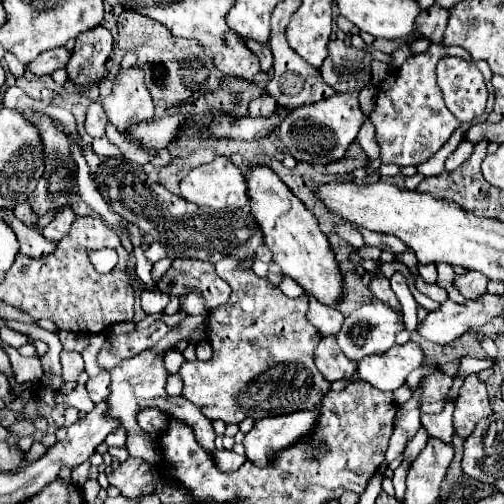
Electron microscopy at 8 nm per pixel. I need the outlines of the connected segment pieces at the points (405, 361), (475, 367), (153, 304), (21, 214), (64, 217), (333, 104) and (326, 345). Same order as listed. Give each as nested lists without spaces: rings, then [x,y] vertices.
[[[407,342],[403,346],[393,346],[383,354],[371,354],[359,362],[357,378],[369,382],[379,390],[397,390],[405,384],[411,370],[419,368],[425,358],[417,342]]]
[[[465,356],[462,358],[460,363],[459,371],[456,374],[457,376],[463,376],[466,378],[471,374],[478,374],[481,370],[489,369],[493,366],[493,362],[488,359],[476,359],[470,356]]]
[[[143,292],[141,294],[141,306],[147,314],[163,314],[169,300],[171,298],[163,292]]]
[[[23,202],[23,204],[17,204],[15,208],[13,208],[13,214],[23,222],[23,224],[27,224],[27,226],[31,226],[35,220],[37,220],[37,214],[33,212],[33,208],[31,208],[31,204],[27,204],[27,202]]]
[[[67,208],[67,210],[61,212],[61,214],[59,214],[59,216],[57,216],[57,218],[47,226],[47,228],[43,228],[41,234],[43,234],[47,240],[59,242],[59,240],[69,232],[73,220],[75,220],[75,214],[73,214],[71,208]]]
[[[359,92],[335,94],[327,100],[321,100],[321,102],[303,106],[303,108],[295,108],[283,118],[281,128],[279,128],[279,138],[297,162],[331,164],[345,156],[347,148],[355,142],[357,132],[365,120],[365,116],[359,108],[357,96],[359,96]]]
[[[335,336],[321,338],[317,350],[315,350],[315,364],[319,372],[329,380],[351,380],[355,374],[355,362],[347,360],[343,352],[337,348]]]

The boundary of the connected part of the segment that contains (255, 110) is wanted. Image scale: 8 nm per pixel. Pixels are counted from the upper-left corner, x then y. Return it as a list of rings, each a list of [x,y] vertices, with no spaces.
[[[259,96],[249,102],[249,114],[251,116],[271,116],[277,108],[277,102],[271,96]]]

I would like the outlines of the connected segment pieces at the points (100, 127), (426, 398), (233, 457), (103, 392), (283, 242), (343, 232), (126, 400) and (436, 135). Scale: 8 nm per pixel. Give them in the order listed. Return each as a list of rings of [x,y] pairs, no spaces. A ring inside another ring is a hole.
[[[91,102],[87,108],[87,118],[85,118],[85,132],[91,138],[103,138],[105,136],[105,124],[107,124],[107,116],[105,110],[99,102]]]
[[[435,370],[431,372],[427,378],[421,380],[421,412],[429,412],[429,414],[439,414],[443,410],[443,400],[449,392],[451,386],[451,378],[441,372]]]
[[[217,450],[215,454],[215,464],[217,468],[221,468],[221,472],[235,472],[247,458],[245,456],[239,456],[239,454],[233,454],[231,450]]]
[[[103,370],[99,376],[90,377],[85,386],[91,400],[99,404],[103,398],[107,398],[109,392],[109,372]]]
[[[253,166],[247,176],[247,194],[251,200],[251,214],[257,220],[265,246],[273,252],[273,262],[281,272],[293,278],[307,294],[313,294],[327,306],[337,306],[343,280],[335,264],[335,254],[327,236],[319,230],[317,218],[303,206],[299,198],[281,182],[269,166]]]
[[[341,222],[339,226],[337,226],[337,234],[341,236],[341,238],[345,238],[351,246],[355,246],[355,248],[361,248],[363,244],[365,244],[365,240],[363,240],[363,234],[357,230],[357,226],[353,226],[353,224],[347,224],[347,222]]]
[[[203,314],[203,316],[185,316],[175,328],[171,328],[161,340],[159,344],[155,344],[155,348],[147,350],[147,352],[139,352],[139,356],[133,356],[133,358],[127,358],[123,362],[119,362],[111,372],[111,394],[109,394],[109,404],[111,404],[111,416],[119,418],[123,428],[127,430],[127,452],[129,456],[135,456],[135,458],[143,458],[151,464],[157,464],[159,462],[159,454],[157,454],[157,446],[155,446],[155,438],[149,436],[145,430],[141,430],[137,426],[137,412],[145,410],[145,408],[163,408],[171,418],[177,418],[181,422],[185,422],[187,426],[193,428],[193,434],[199,442],[199,446],[203,450],[207,450],[211,456],[215,454],[215,432],[213,432],[213,426],[211,422],[203,416],[202,412],[199,412],[199,408],[192,402],[183,400],[183,396],[179,395],[177,398],[169,398],[165,394],[165,382],[167,382],[167,368],[165,368],[165,362],[163,362],[163,356],[167,350],[175,348],[179,342],[189,342],[191,340],[191,334],[195,330],[203,330],[207,328],[207,320],[209,320],[209,314]]]
[[[431,44],[423,54],[411,54],[399,70],[389,74],[377,86],[377,104],[369,118],[375,124],[383,164],[423,164],[451,138],[457,128],[465,130],[443,104],[441,88],[435,82],[435,66],[443,56],[461,56],[471,60],[471,56],[459,46],[445,48],[441,44]]]

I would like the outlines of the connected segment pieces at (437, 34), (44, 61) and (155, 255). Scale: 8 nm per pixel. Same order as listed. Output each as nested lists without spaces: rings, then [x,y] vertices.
[[[433,4],[431,8],[423,10],[417,18],[417,34],[431,42],[441,42],[443,32],[449,19],[449,10],[441,8],[439,4]]]
[[[53,48],[53,50],[47,50],[47,52],[39,54],[27,68],[37,76],[51,74],[59,68],[65,68],[69,58],[71,58],[71,52],[67,48]]]
[[[153,242],[149,248],[147,248],[147,252],[145,252],[145,258],[149,260],[149,262],[157,262],[157,260],[161,260],[161,258],[165,258],[167,256],[167,252],[165,252],[165,248],[159,244],[159,242]]]

